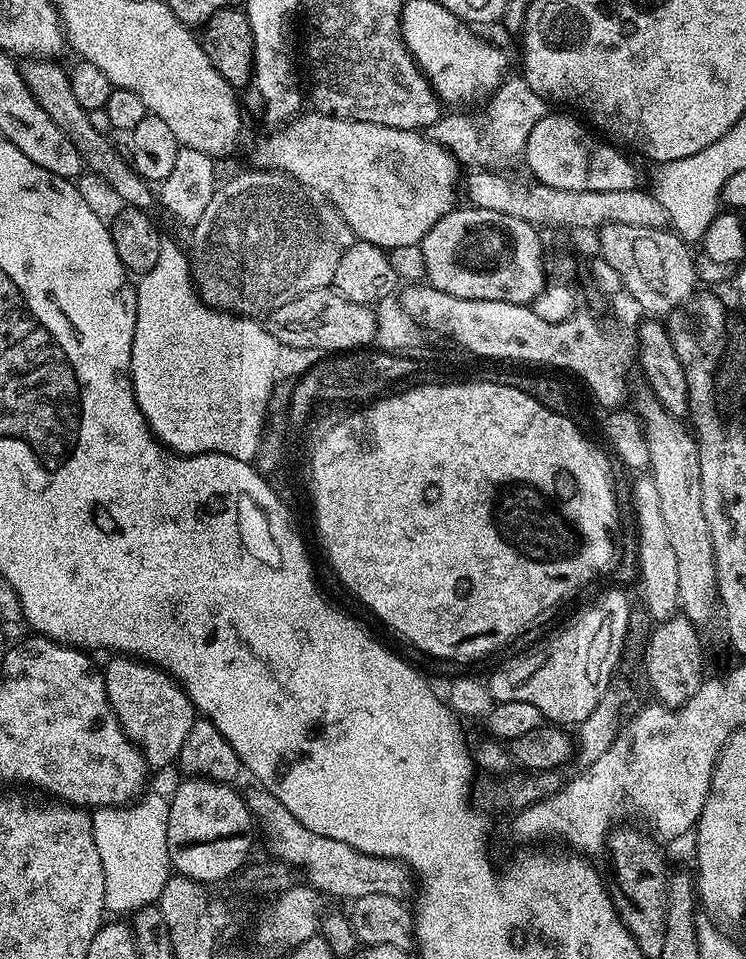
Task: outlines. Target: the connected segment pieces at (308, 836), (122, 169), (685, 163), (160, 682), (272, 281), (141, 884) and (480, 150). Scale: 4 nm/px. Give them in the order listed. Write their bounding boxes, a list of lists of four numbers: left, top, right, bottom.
[[246,786,414,902],[19,58,156,211],[654,151,724,242],[103,654,198,769],[190,170,354,318],[91,795,172,914],[430,74,546,166]]

